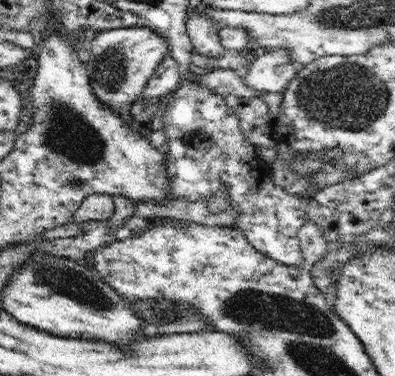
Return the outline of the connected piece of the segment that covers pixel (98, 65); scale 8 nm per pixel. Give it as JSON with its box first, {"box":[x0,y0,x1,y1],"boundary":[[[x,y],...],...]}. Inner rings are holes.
{"box":[84,24,169,113],"boundary":[[[141,24],[99,31],[90,42],[91,58],[84,62],[84,67],[89,73],[92,89],[103,104],[117,113],[127,110],[135,103],[159,63],[169,56],[167,39]]]}

